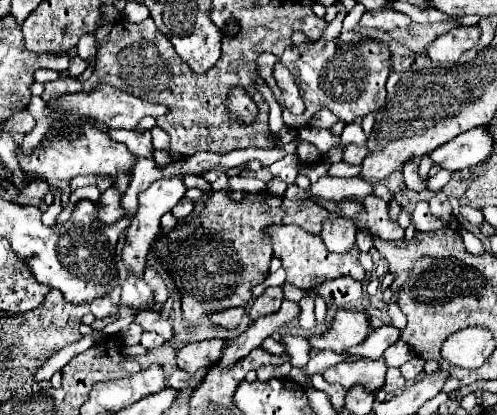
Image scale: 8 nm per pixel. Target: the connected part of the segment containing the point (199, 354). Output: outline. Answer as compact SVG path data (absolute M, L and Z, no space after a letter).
M206 339L200 343L184 345L176 355L178 369L182 369L186 373L194 373L202 367L210 367L220 359L222 349L224 349L222 339Z

